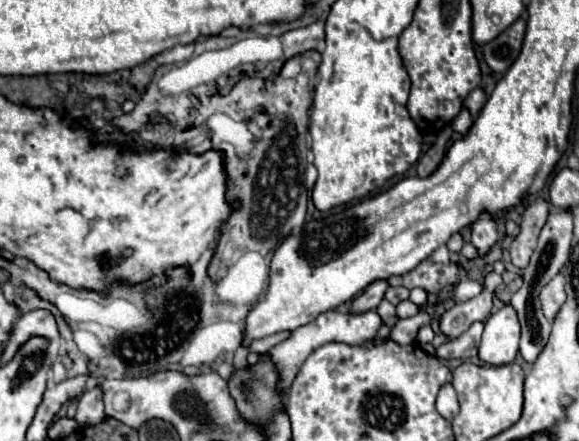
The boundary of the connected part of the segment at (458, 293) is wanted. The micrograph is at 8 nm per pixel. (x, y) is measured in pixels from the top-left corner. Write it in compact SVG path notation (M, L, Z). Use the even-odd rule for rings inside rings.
M463 279L457 285L453 285L453 301L457 301L457 303L459 301L469 301L475 295L479 295L481 289L483 289L481 283L477 283L473 279Z

